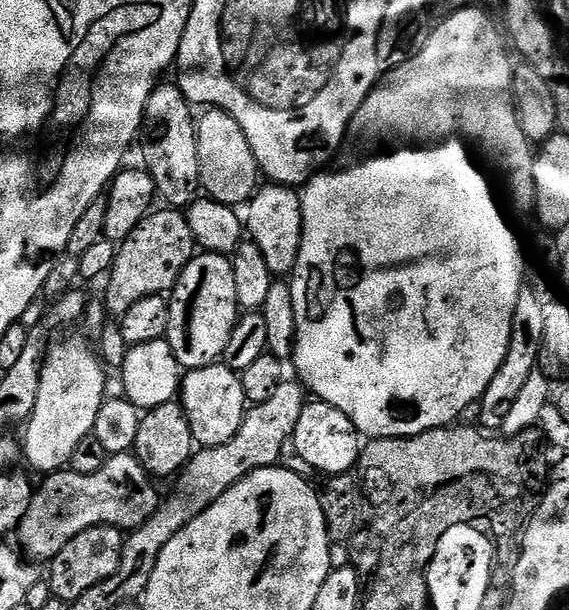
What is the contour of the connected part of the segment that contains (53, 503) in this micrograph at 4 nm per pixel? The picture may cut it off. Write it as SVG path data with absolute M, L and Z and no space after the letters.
M131 452L111 454L104 469L96 474L57 471L47 474L43 481L44 486L33 492L30 507L18 526L19 548L36 563L51 562L70 539L87 529L107 525L121 531L134 530L149 521L162 504L162 493L152 486L153 478Z

